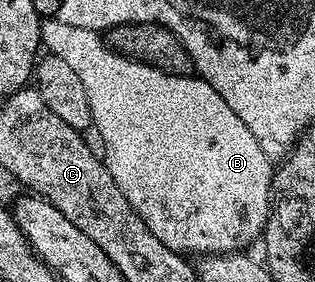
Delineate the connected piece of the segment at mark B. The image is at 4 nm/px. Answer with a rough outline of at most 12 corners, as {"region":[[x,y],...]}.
{"region":[[57,18],[101,159],[180,254],[256,243],[299,140],[267,156],[195,74]]}

